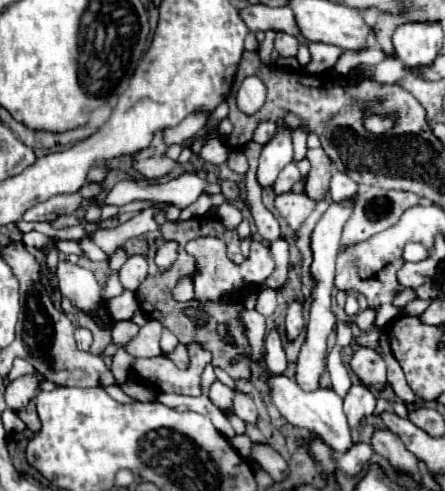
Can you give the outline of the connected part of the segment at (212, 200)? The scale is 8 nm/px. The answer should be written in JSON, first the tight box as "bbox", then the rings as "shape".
{"bbox":[178,193,226,220],"shape":[[[203,193],[193,204],[181,211],[178,220],[188,220],[194,217],[203,216],[211,206],[220,206],[226,201],[222,193],[206,194]]]}

